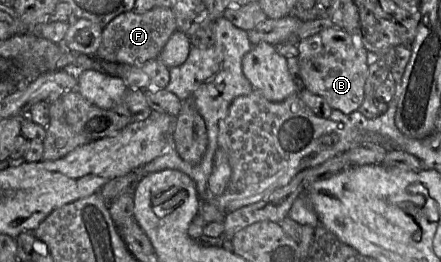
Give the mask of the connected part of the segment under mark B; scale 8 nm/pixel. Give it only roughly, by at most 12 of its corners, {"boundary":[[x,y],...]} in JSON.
{"boundary":[[336,26],[296,46],[302,89],[343,113],[365,99],[369,52]]}

